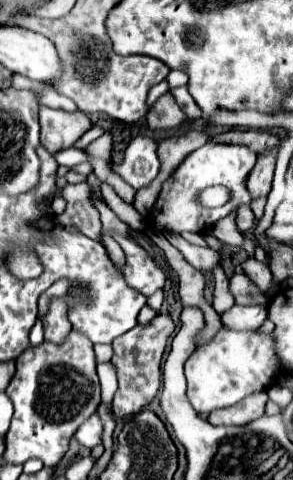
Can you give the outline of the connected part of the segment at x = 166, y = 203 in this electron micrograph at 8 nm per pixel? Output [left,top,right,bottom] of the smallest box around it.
[150,145,256,233]

